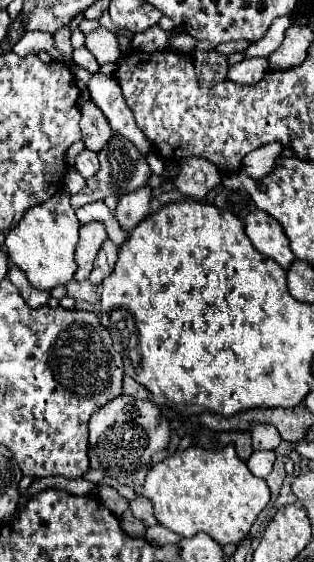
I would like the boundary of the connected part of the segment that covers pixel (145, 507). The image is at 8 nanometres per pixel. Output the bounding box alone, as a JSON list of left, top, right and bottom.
[129,497,159,527]

